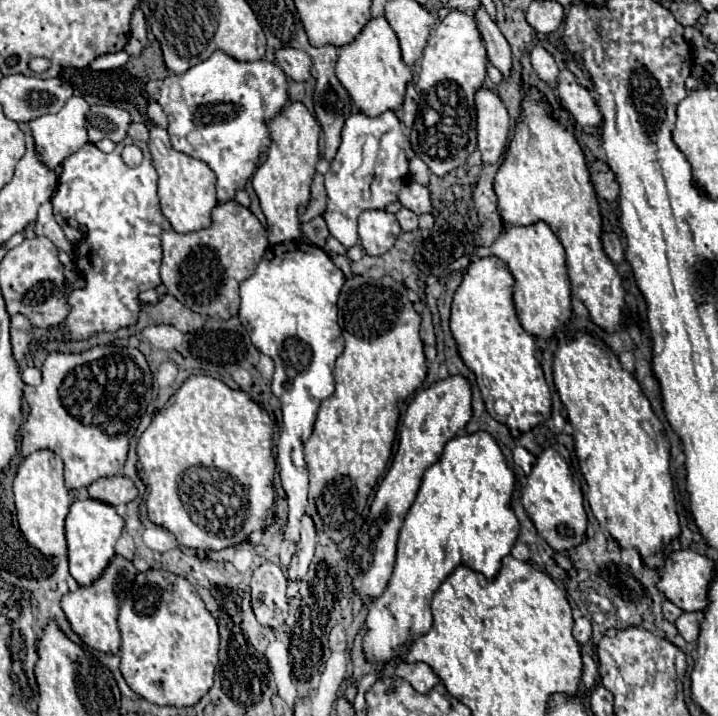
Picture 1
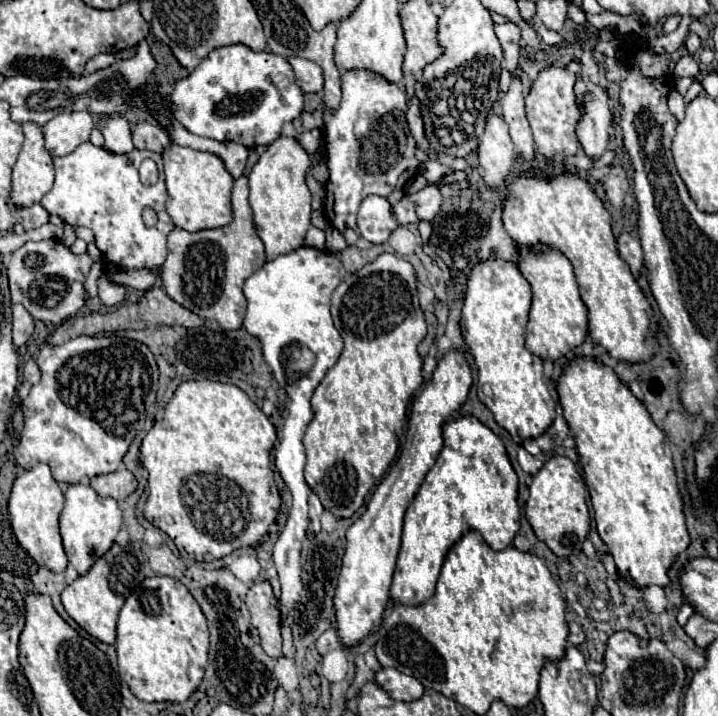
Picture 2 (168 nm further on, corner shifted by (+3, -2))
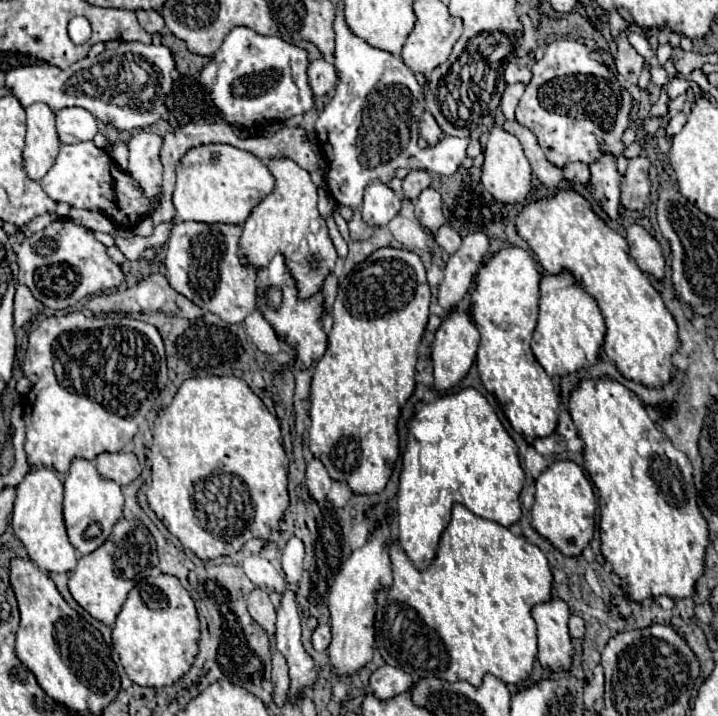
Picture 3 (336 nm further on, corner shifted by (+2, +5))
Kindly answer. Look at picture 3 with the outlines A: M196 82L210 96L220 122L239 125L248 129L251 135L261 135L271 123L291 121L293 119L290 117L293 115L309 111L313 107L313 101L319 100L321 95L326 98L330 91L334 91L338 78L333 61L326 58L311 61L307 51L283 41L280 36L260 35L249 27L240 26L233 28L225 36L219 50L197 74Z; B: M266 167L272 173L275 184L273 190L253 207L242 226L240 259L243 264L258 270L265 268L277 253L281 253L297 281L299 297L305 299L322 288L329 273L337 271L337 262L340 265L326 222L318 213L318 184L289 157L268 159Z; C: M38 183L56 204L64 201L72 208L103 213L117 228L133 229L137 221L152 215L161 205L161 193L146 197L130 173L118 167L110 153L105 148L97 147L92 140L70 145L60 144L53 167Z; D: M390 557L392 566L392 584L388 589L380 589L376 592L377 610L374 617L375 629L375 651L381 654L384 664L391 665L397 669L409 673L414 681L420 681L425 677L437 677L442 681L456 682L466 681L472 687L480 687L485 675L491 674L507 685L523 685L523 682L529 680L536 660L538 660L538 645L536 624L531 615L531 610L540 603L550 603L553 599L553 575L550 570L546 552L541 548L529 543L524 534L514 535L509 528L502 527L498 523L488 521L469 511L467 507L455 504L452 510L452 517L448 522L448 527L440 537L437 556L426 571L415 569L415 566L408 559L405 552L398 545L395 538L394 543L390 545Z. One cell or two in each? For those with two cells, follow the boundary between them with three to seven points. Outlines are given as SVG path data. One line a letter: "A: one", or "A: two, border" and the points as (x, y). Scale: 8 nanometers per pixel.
A: two, border (310, 60), (306, 69), (306, 77), (315, 99)
B: one
C: one
D: one

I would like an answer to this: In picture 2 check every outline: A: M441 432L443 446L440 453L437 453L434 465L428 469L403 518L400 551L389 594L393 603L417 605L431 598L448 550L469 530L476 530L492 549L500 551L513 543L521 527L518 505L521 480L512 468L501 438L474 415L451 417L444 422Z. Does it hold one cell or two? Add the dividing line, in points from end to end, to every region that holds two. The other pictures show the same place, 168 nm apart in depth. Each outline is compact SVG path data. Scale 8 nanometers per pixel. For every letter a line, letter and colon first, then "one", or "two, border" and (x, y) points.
A: one

